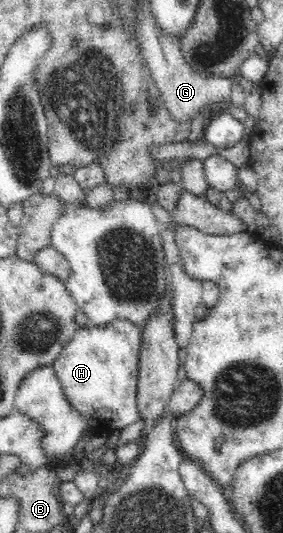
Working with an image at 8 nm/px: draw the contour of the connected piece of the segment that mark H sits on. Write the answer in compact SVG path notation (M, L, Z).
M119 317L105 325L87 324L85 327L77 327L72 339L65 343L61 352L51 363L62 394L69 406L85 419L89 434L108 437L116 429L124 429L139 419L139 404L136 399L139 383L141 328Z

